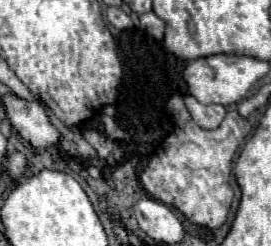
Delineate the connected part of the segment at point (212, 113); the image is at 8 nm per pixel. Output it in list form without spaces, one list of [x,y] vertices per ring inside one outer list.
[[[185,96],[185,104],[187,104],[187,110],[191,112],[193,120],[201,126],[201,128],[207,128],[207,130],[213,130],[221,124],[221,120],[225,118],[227,110],[219,104],[201,104],[197,102],[193,96]]]

